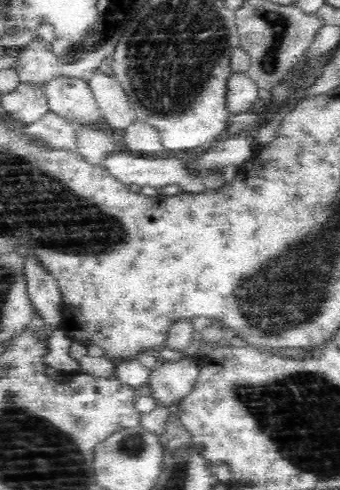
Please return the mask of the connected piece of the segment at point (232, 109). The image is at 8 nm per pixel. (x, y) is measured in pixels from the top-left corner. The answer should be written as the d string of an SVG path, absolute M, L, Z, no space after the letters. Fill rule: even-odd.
M248 74L232 75L226 88L225 107L228 118L248 112L257 98L258 87L248 79Z

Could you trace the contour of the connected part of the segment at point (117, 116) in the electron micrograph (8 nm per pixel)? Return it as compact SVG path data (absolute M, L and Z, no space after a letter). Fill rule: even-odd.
M102 70L87 75L88 87L97 100L102 122L110 128L124 130L135 120L135 110L130 104L121 83L111 74L104 74Z

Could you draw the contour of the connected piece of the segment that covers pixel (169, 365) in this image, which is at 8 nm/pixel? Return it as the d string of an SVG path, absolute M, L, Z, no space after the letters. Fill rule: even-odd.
M184 356L175 361L165 361L164 364L157 363L155 368L149 371L147 383L150 386L150 396L155 400L157 406L170 407L179 403L183 397L190 394L197 377L195 360L195 356Z

